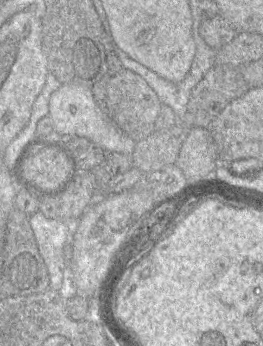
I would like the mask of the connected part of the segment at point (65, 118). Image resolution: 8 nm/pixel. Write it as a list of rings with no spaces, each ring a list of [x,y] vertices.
[[[62,84],[51,94],[49,115],[54,131],[61,136],[79,136],[88,139],[107,153],[133,154],[136,142],[122,132],[93,96],[91,87],[77,84]]]

